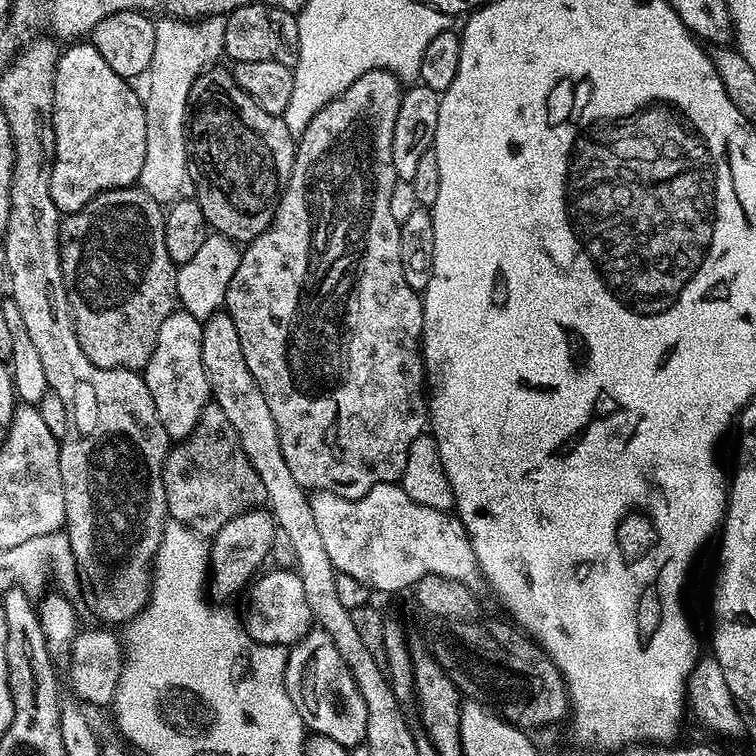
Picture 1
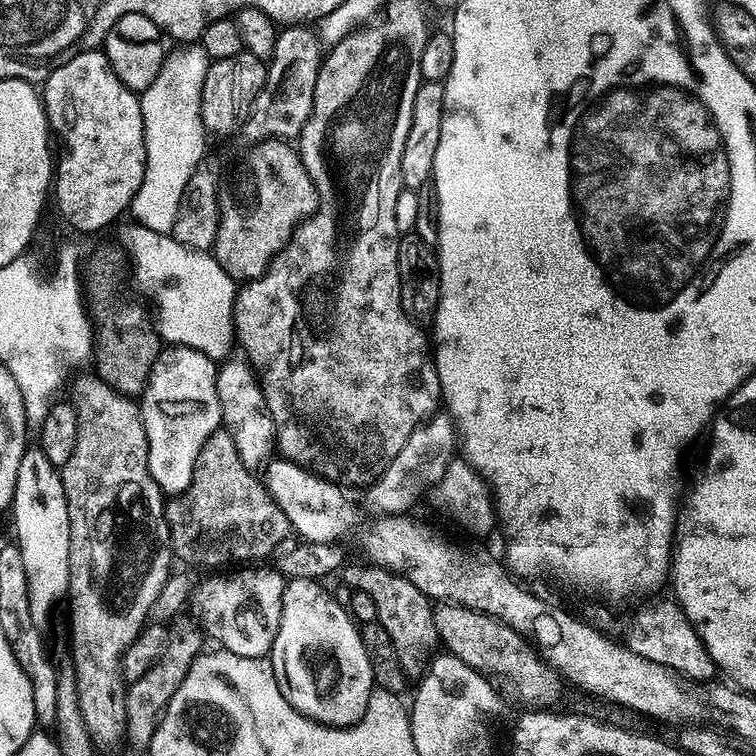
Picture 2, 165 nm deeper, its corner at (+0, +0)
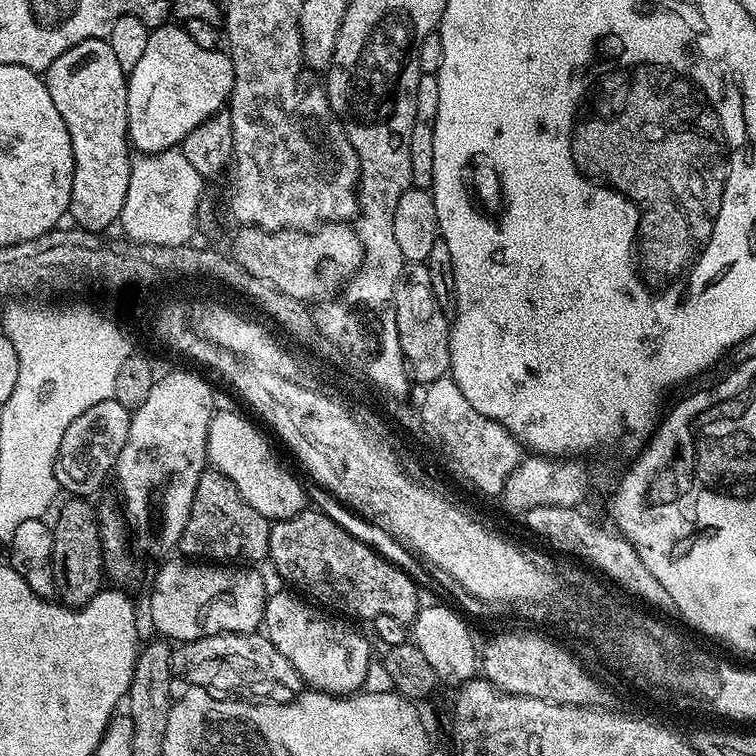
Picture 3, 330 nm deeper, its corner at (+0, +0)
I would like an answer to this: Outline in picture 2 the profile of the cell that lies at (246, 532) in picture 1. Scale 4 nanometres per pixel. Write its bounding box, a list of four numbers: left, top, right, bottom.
[124,618,206,749]

